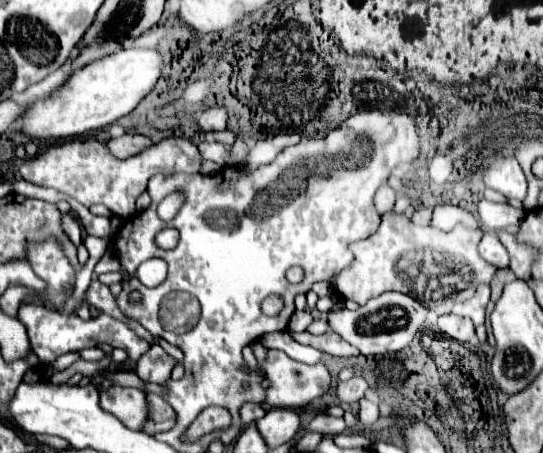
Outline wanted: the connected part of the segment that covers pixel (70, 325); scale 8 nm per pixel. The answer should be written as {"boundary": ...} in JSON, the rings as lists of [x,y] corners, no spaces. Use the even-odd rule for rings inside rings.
{"boundary":[[[24,303],[18,309],[18,319],[26,325],[32,349],[34,349],[40,364],[44,366],[50,365],[48,363],[52,363],[56,357],[60,357],[64,353],[98,345],[100,343],[98,339],[104,339],[98,335],[104,335],[106,327],[110,327],[110,331],[112,331],[112,319],[106,313],[100,313],[100,315],[102,315],[100,321],[98,319],[82,321],[78,315],[62,315],[62,313],[58,313],[46,305],[36,305],[36,303]]]}

